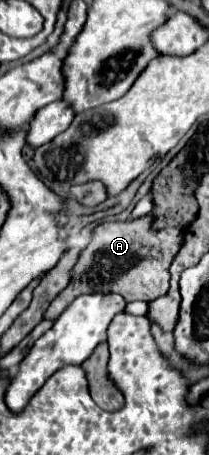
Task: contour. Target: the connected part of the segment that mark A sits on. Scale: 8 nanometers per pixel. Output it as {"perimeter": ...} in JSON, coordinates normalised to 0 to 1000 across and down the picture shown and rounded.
{"perimeter":[[[732,473],[617,486],[483,490],[445,530],[388,552],[340,622],[244,662],[215,701],[273,701],[311,675],[397,644],[569,644],[608,662],[732,662],[809,635],[809,582],[856,552],[856,516],[828,508],[722,508]]]}

